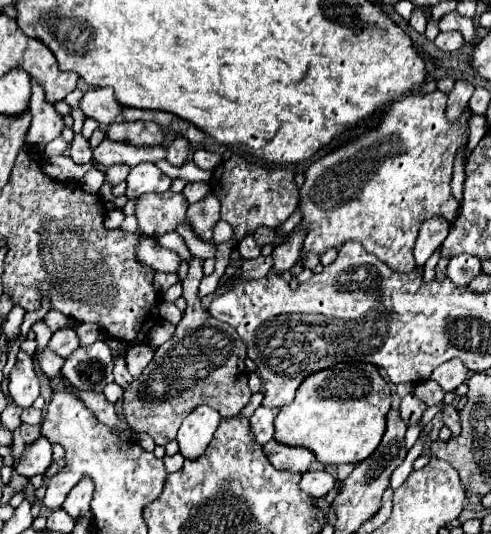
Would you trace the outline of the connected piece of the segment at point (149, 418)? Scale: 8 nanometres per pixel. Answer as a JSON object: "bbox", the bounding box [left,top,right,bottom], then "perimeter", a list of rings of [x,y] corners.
{"bbox":[122,259,252,445],"perimeter":[[[194,259],[190,271],[182,281],[188,307],[184,317],[176,325],[170,341],[156,347],[154,359],[142,371],[140,379],[134,379],[122,397],[124,419],[136,433],[148,433],[156,445],[166,445],[178,433],[184,417],[198,405],[210,405],[220,411],[222,417],[234,417],[248,403],[252,391],[248,389],[246,371],[246,345],[238,339],[238,333],[216,321],[196,297],[202,279],[202,261]]]}

